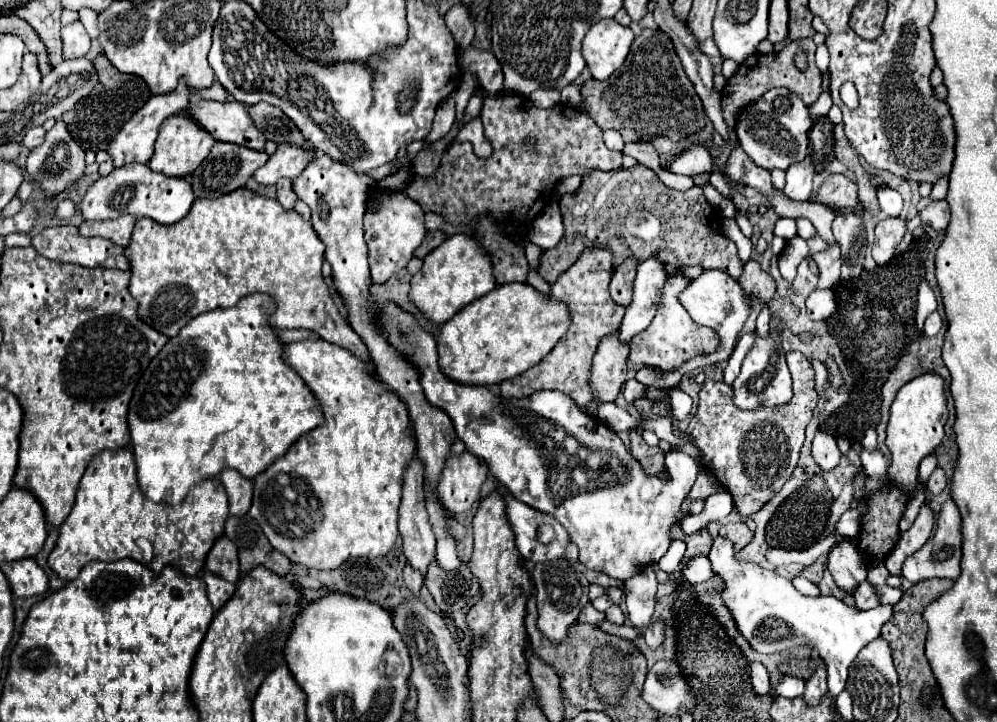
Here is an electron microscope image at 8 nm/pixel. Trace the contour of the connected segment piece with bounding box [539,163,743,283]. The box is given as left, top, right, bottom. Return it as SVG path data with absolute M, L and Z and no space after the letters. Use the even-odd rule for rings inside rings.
M637 163L631 169L619 167L609 173L595 171L593 175L583 177L581 189L573 195L563 195L559 201L559 207L561 207L561 215L563 215L565 235L557 247L543 253L541 265L539 265L539 275L547 283L555 283L557 277L563 271L567 271L587 247L607 247L613 255L615 267L619 267L619 263L623 263L629 257L635 257L637 261L659 257L661 263L673 265L677 269L681 269L685 265L701 265L703 269L727 271L735 279L739 279L739 275L743 273L743 261L737 255L737 247L735 247L735 243L731 243L731 239L727 239L723 235L721 225L719 225L721 217L717 217L715 209L705 199L703 189L697 185L687 191L669 189L661 183L661 179L655 175L653 169L649 169L641 163ZM665 193L667 193L667 203L661 201L661 195L665 195Z

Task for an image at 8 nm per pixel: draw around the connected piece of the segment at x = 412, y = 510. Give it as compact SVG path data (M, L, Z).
M413 455L411 463L407 465L405 479L403 479L403 499L399 509L399 533L403 537L403 551L407 561L419 569L423 575L427 573L427 565L435 559L435 535L427 517L425 501L423 501L423 461Z

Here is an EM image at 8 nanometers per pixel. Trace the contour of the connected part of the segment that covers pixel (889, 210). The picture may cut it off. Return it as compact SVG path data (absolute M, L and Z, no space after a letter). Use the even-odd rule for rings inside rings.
M881 187L881 189L877 189L877 195L879 195L879 205L887 215L891 215L891 217L899 217L901 215L903 199L895 189Z

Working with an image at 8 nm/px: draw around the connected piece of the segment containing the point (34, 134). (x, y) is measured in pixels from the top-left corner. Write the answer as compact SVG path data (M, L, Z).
M33 127L27 131L27 135L23 137L23 145L27 149L33 149L33 147L39 147L45 139L45 129L43 127Z

